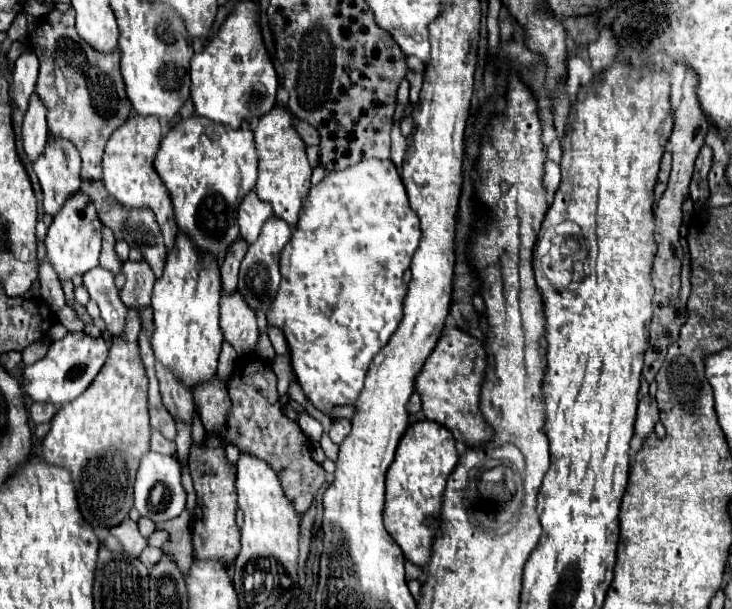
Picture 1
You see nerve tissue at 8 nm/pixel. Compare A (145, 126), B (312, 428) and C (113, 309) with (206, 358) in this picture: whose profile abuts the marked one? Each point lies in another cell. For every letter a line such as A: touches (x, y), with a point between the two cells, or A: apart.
A: touches (174, 243)
B: apart
C: apart

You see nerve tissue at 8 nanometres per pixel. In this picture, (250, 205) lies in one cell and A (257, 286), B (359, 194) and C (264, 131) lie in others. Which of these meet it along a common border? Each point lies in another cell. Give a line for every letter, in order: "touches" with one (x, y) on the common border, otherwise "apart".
A: touches (261, 231)
B: apart
C: touches (264, 201)

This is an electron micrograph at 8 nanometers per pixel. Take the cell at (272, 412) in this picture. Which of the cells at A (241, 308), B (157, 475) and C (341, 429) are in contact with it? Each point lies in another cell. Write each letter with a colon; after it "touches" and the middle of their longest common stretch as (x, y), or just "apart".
A: touches (247, 354)
B: apart
C: apart

